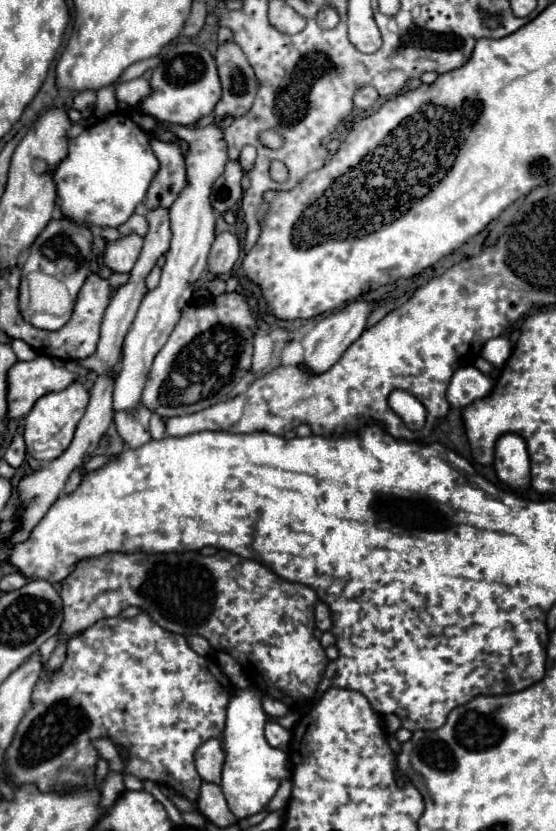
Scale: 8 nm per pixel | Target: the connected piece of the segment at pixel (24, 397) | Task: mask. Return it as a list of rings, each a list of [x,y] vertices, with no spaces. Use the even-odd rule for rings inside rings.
[[[43,354],[29,362],[15,362],[7,372],[7,418],[19,420],[27,416],[41,396],[59,392],[73,380],[73,372],[57,368],[53,360]]]

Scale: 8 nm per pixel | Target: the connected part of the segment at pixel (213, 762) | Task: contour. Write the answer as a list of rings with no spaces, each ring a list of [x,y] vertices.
[[[217,738],[203,742],[195,752],[197,772],[207,782],[215,782],[215,784],[221,782],[223,762],[225,762],[225,750],[223,750],[221,740],[217,740]]]

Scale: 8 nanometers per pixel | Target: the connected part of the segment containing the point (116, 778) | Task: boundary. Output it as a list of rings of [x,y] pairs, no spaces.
[[[109,774],[105,778],[105,782],[101,782],[101,794],[103,794],[103,800],[101,800],[101,806],[103,808],[111,808],[115,804],[115,800],[123,794],[125,786],[123,786],[123,776],[121,774]]]

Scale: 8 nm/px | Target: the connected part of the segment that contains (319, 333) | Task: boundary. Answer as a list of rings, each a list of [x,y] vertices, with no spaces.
[[[351,302],[349,306],[345,306],[343,310],[337,310],[329,316],[325,316],[311,332],[305,334],[305,338],[301,340],[301,346],[305,348],[305,356],[303,356],[303,362],[301,362],[301,368],[307,372],[307,374],[323,374],[327,372],[341,356],[343,352],[363,334],[365,330],[365,322],[371,314],[373,306],[371,302]]]

